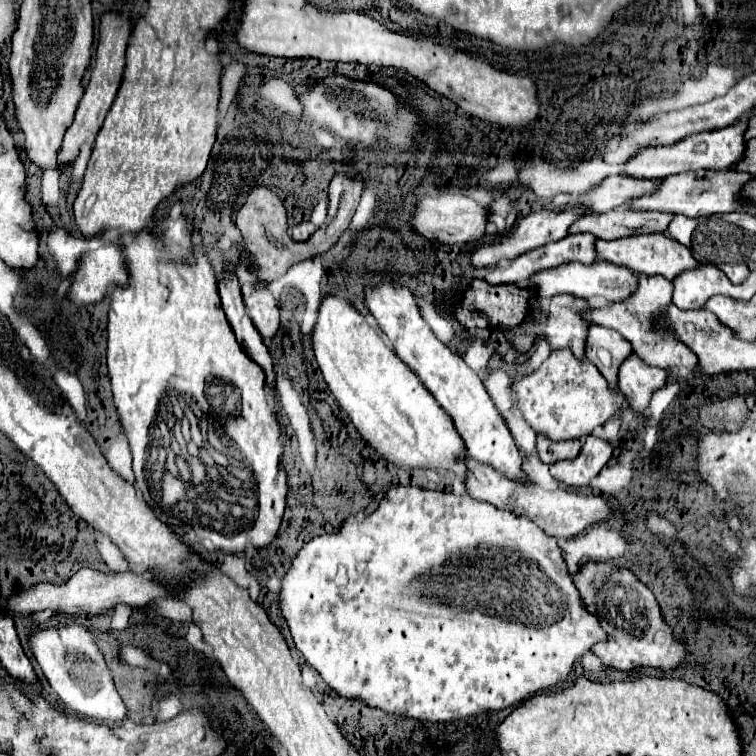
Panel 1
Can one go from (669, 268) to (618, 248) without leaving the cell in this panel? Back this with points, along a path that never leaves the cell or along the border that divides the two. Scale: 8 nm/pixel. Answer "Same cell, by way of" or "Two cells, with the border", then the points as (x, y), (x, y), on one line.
Same cell, by way of (649, 264)

